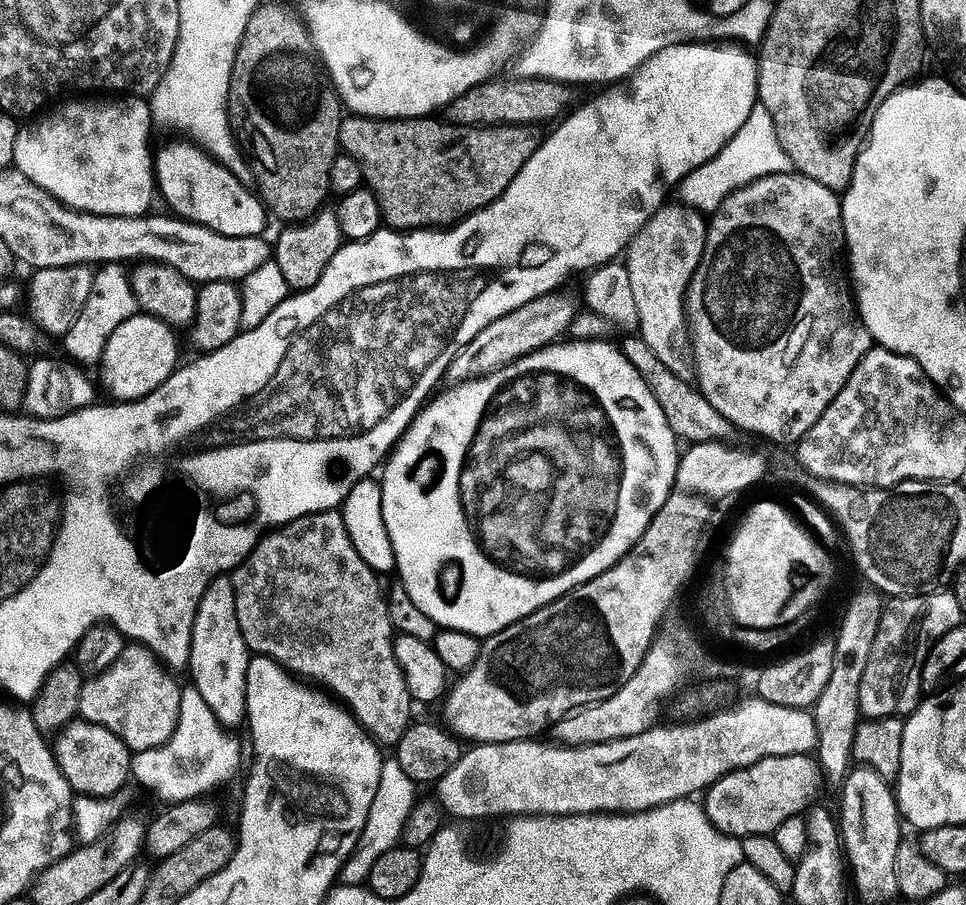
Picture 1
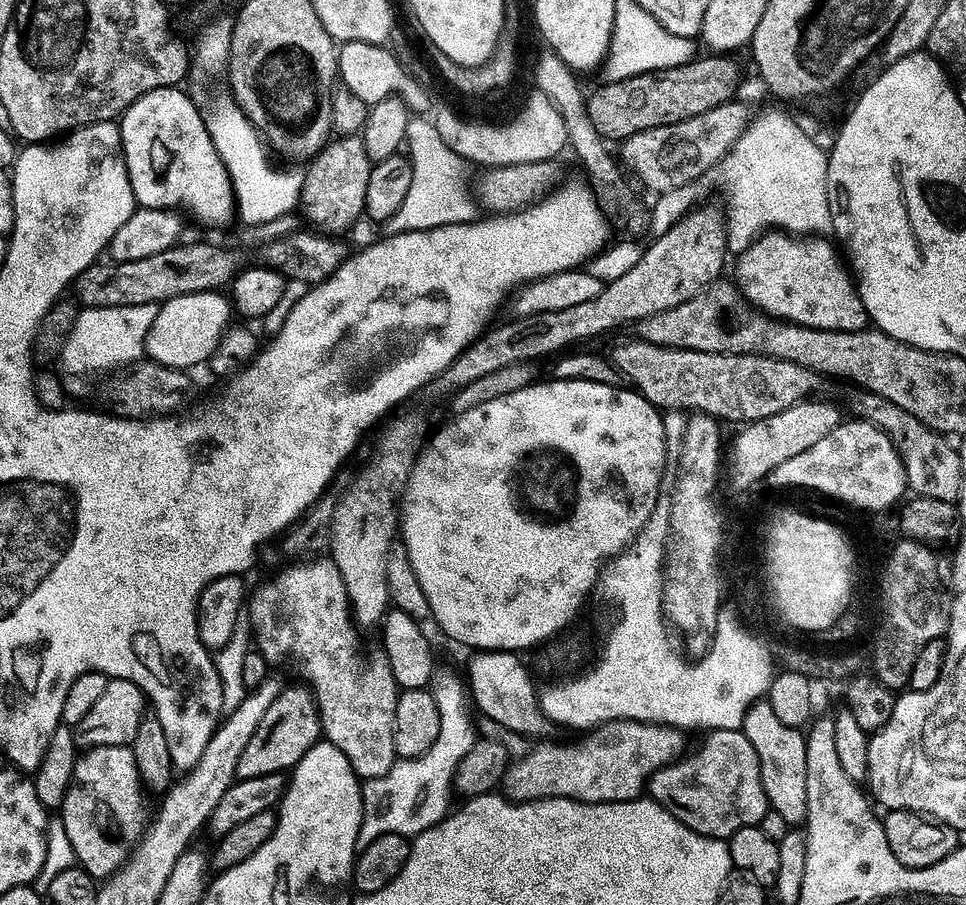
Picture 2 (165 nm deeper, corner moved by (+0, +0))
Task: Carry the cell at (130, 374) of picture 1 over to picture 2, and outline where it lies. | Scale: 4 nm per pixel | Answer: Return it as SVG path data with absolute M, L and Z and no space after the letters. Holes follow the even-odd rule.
M203 292L167 300L160 305L157 321L149 332L147 355L155 363L168 368L193 370L199 364L207 365L233 323L232 316L234 305L227 295L220 292Z

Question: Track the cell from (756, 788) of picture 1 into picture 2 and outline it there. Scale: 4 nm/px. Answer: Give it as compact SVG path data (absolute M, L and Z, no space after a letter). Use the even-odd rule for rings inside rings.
M712 730L705 736L708 737L704 740L704 749L696 757L692 758L690 754L685 755L675 764L667 764L661 772L654 773L652 779L648 781L646 792L657 804L664 800L661 806L670 814L674 814L678 822L682 822L700 836L727 842L734 834L738 834L738 830L759 828L760 823L770 811L768 799L766 790L762 786L758 754L754 746L750 746L750 738L746 738L744 731Z

